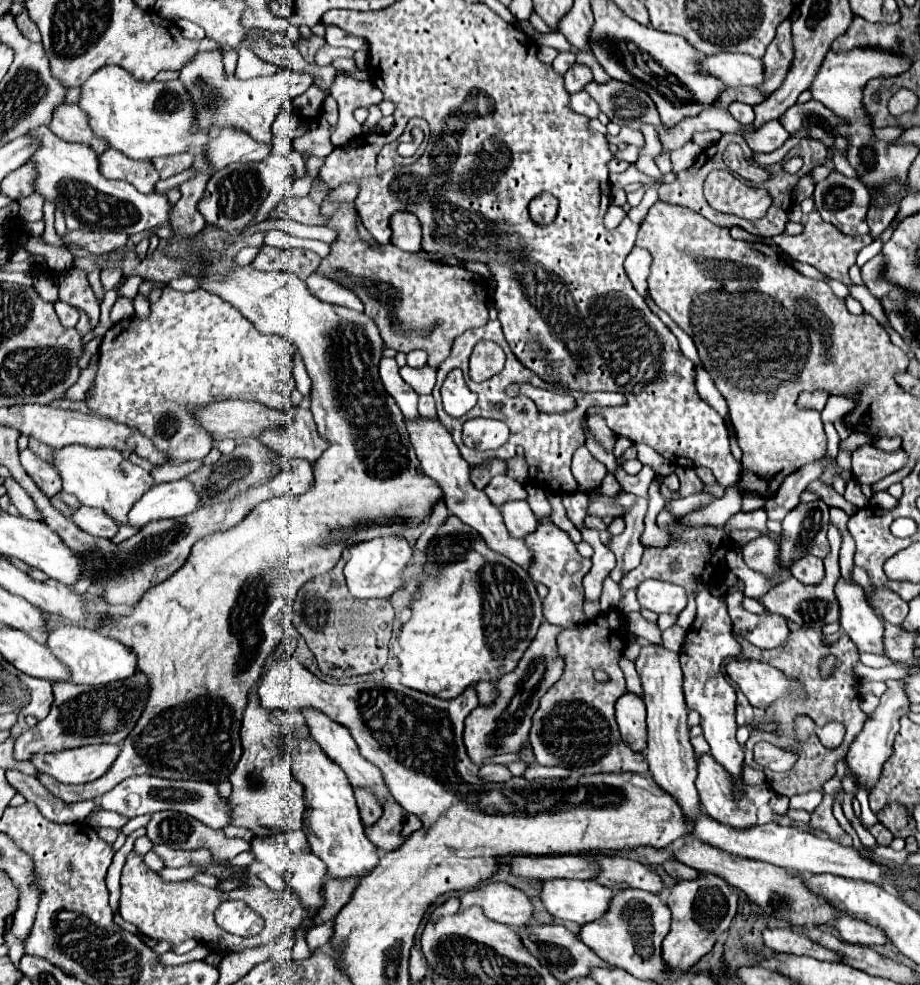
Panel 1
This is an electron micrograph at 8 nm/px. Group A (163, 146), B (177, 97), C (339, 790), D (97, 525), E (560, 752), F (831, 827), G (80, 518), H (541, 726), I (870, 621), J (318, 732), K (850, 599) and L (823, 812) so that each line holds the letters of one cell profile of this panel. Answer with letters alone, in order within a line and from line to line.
A B
C
D G
E H
F L
I K
J

